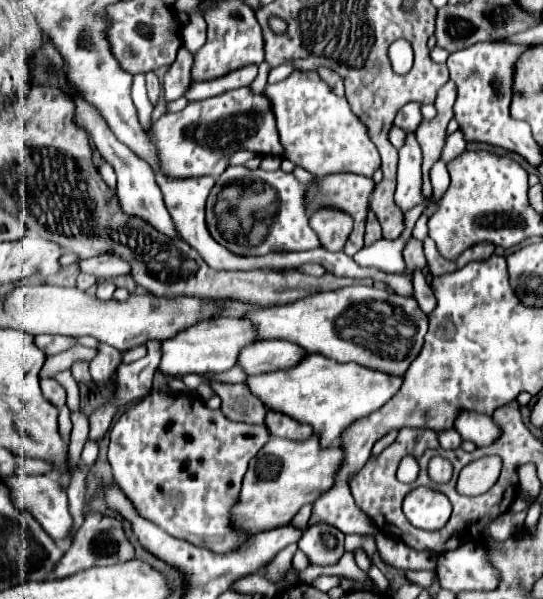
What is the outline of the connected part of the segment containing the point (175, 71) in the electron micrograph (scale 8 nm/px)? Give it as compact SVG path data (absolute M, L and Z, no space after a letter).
M181 47L175 63L169 67L163 79L165 101L175 101L183 97L183 93L191 85L191 65L193 65L193 55L185 47Z

